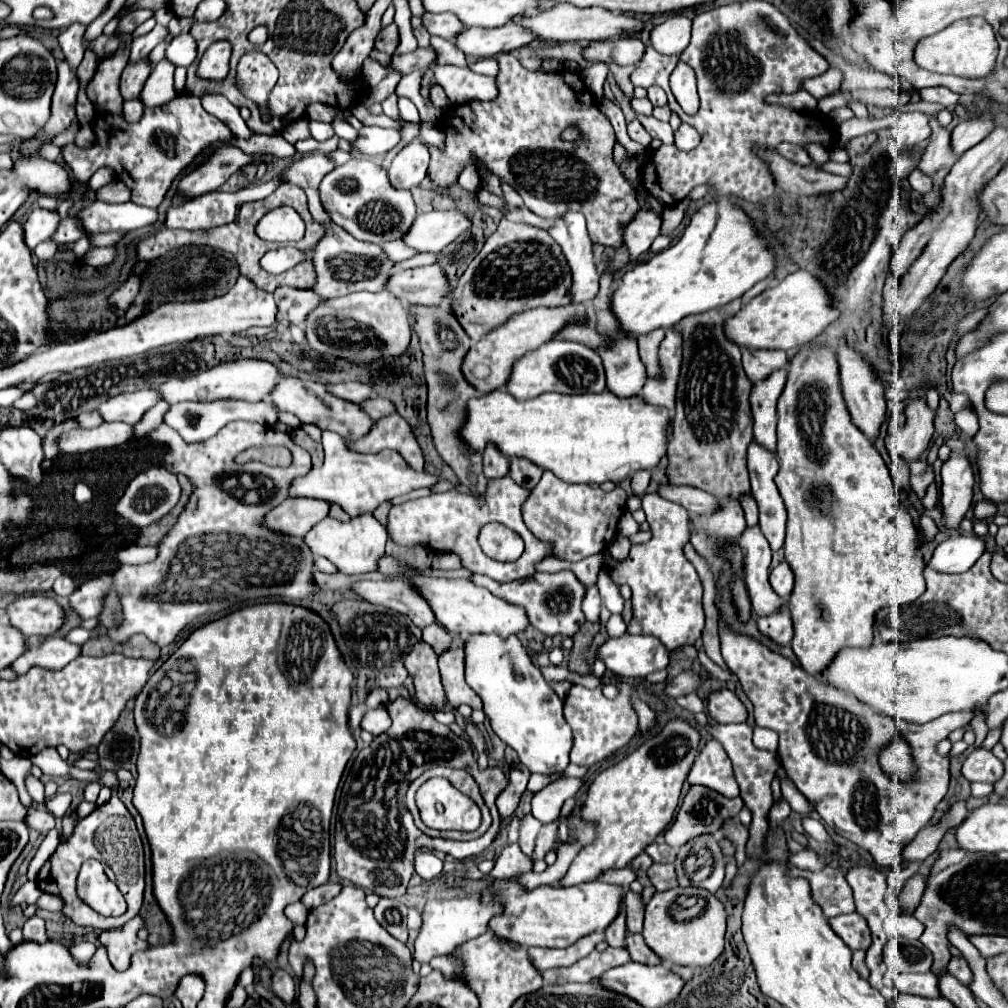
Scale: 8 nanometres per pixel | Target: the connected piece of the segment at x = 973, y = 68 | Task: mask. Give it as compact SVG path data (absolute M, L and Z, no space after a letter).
M969 17L955 21L943 31L925 37L915 47L915 63L927 71L951 73L959 77L985 77L993 71L997 55L997 41L991 25L983 17Z

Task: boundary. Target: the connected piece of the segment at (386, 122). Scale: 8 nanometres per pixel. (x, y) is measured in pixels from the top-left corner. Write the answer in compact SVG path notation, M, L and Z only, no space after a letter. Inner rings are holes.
M360 103L355 104L351 108L352 114L364 125L364 126L379 126L383 128L392 127L399 129L400 125L397 121L392 120L385 114L374 115L368 109L366 109Z

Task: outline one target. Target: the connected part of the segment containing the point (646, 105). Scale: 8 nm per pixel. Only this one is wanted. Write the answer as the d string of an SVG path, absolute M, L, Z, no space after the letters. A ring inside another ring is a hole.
M631 99L631 107L633 107L633 111L635 113L639 113L639 115L651 115L651 111L653 111L653 105L651 105L651 101L649 99Z

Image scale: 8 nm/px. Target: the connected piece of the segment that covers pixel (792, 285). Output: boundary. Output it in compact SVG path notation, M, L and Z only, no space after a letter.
M795 271L781 283L765 289L761 295L751 299L735 317L727 319L723 329L727 341L747 349L783 349L791 351L799 345L809 343L829 323L837 319L837 309L831 307L829 295L823 285L807 271Z

